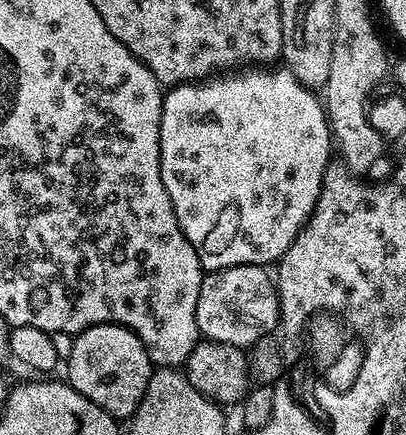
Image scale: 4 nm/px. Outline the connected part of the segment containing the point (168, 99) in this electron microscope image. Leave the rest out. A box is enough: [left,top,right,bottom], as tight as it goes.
[160,68,334,272]

